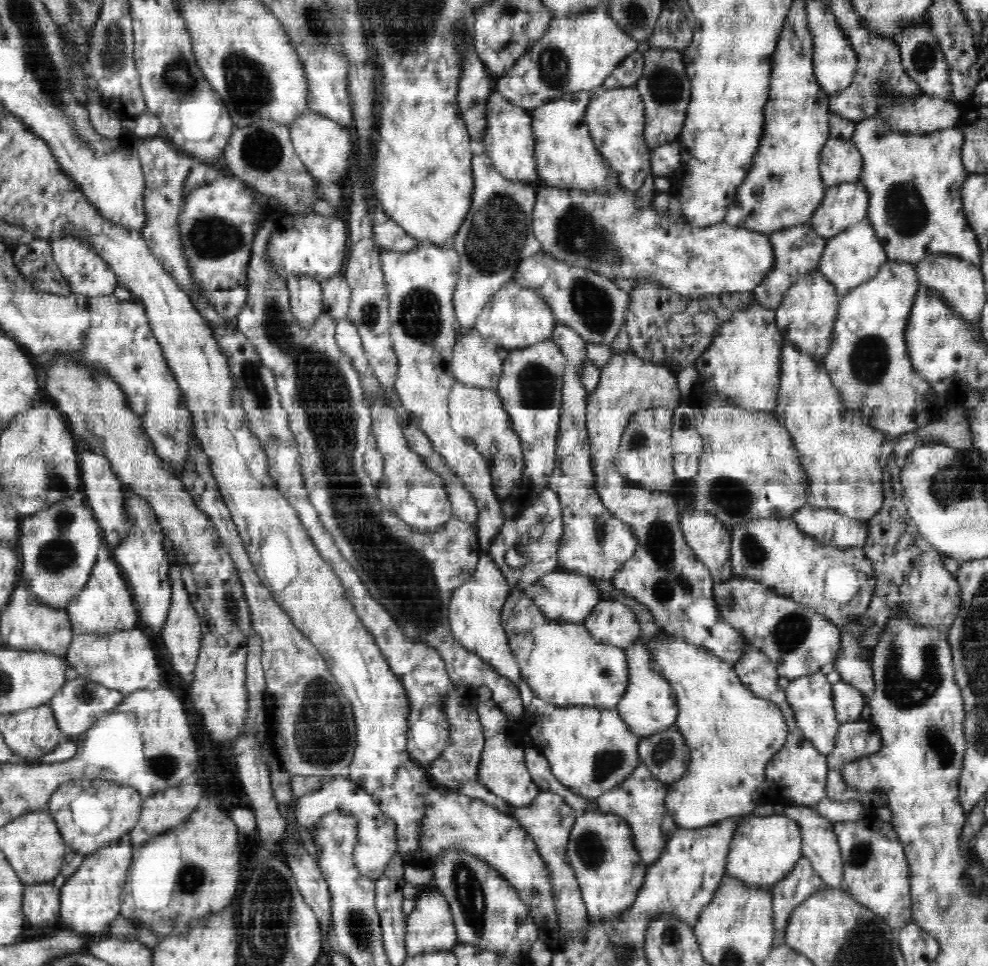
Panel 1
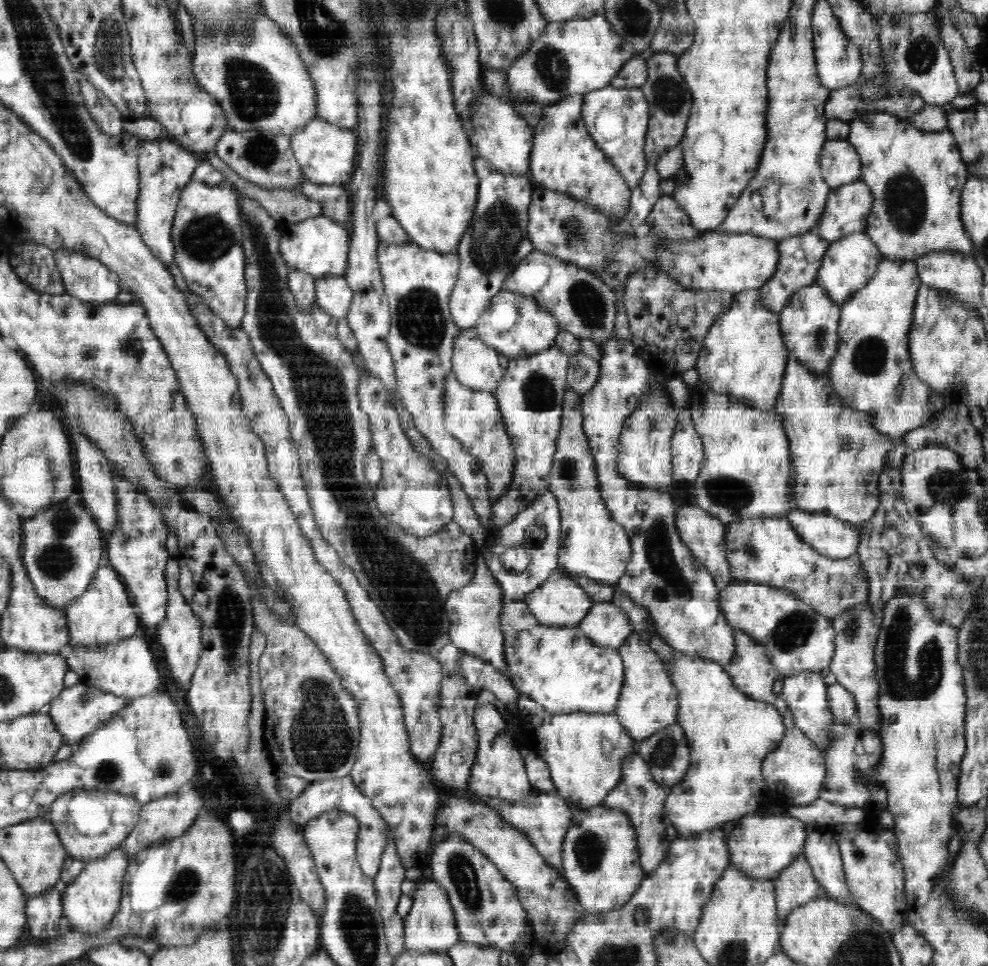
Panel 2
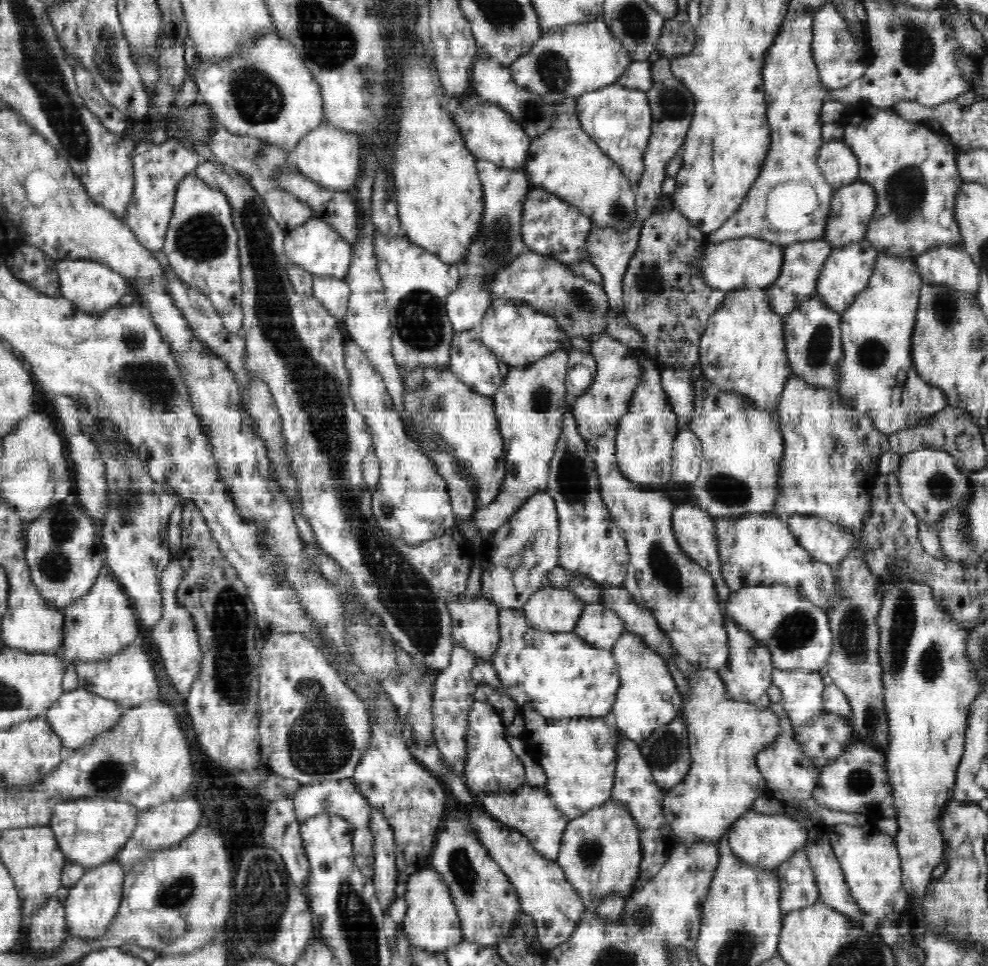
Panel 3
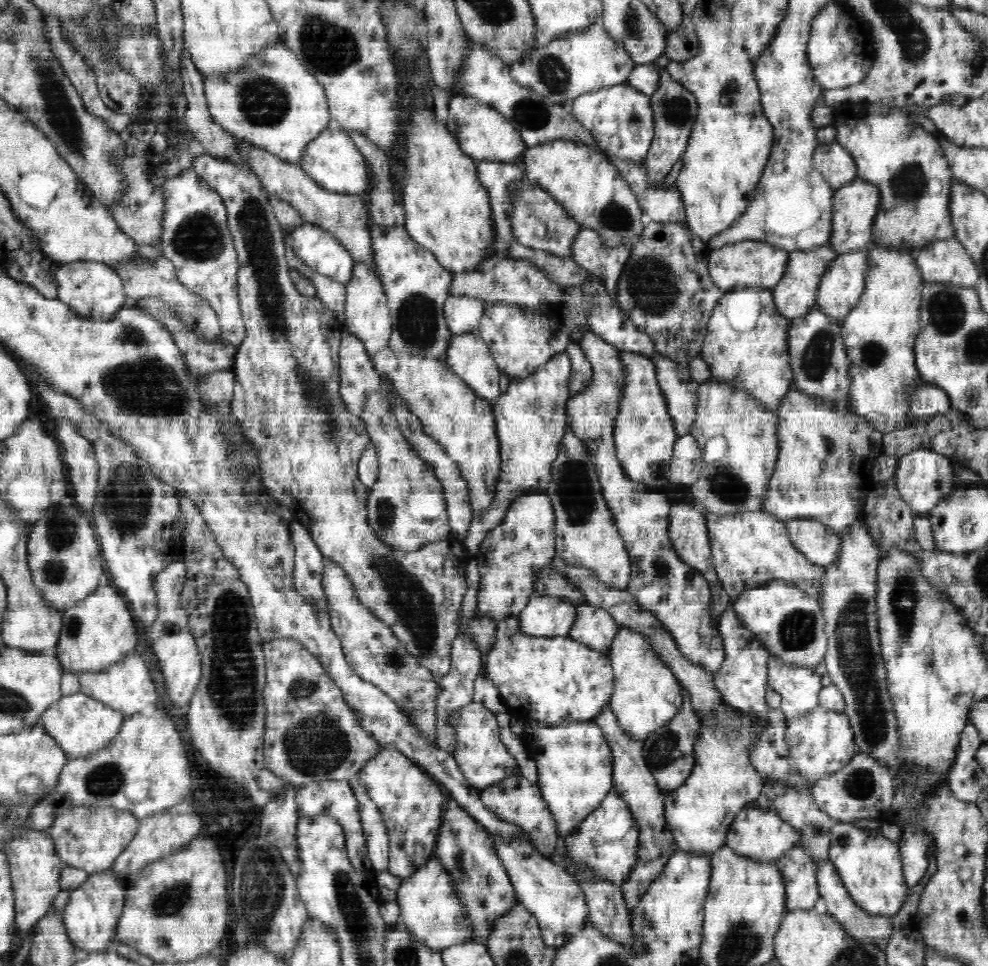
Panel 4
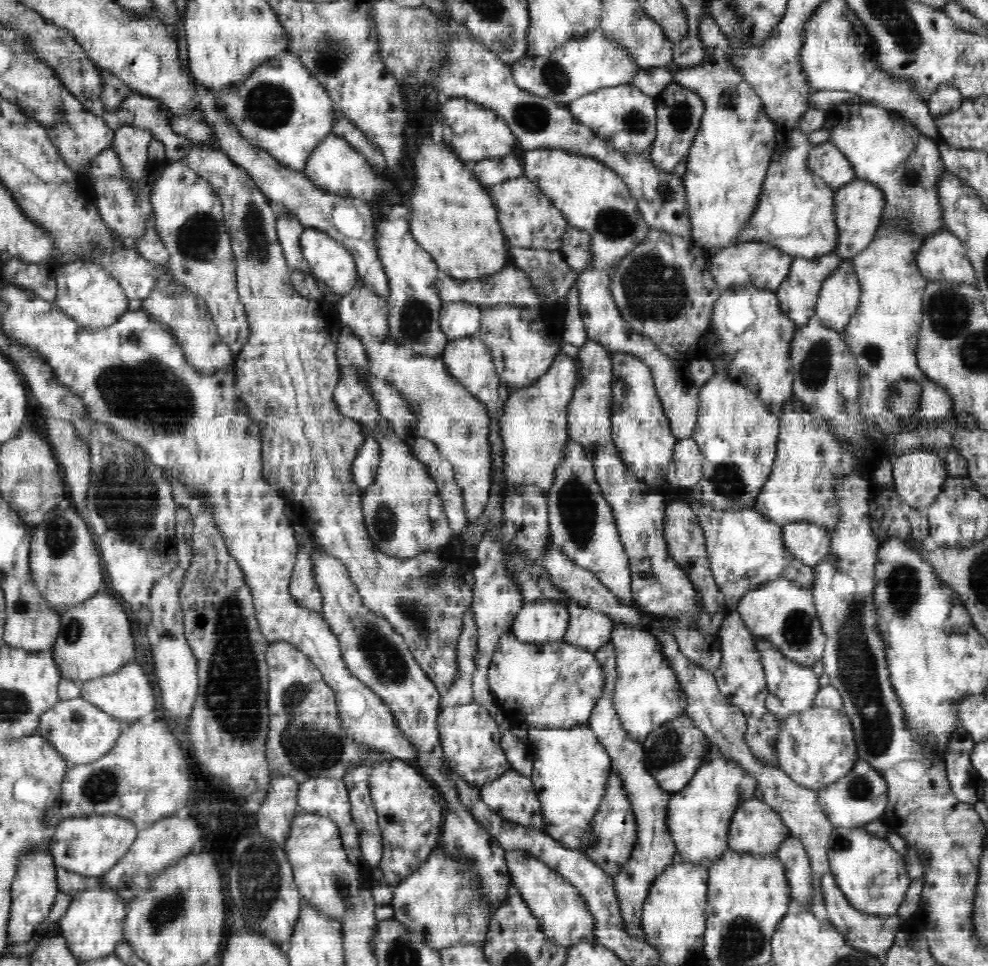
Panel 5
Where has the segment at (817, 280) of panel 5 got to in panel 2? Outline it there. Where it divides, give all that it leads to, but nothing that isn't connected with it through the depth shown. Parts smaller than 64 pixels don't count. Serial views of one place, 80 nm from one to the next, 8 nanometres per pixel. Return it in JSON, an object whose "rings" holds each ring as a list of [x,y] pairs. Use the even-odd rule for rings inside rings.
{"rings":[[[814,230],[806,235],[794,235],[788,239],[782,239],[777,242],[777,250],[780,258],[774,276],[764,283],[758,291],[760,291],[760,301],[765,308],[771,312],[780,315],[780,312],[789,304],[788,300],[792,298],[792,294],[804,286],[817,280],[817,272],[821,265],[823,256],[826,255],[828,248],[831,246],[826,240]]]}

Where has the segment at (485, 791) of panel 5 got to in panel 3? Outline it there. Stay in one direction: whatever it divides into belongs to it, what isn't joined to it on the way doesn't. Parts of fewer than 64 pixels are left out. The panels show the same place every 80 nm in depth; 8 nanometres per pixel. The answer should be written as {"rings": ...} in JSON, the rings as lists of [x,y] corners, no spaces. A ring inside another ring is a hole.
{"rings":[[[531,784],[514,795],[488,794],[481,802],[485,810],[494,818],[499,819],[512,830],[520,831],[531,842],[531,845],[545,859],[556,861],[561,847],[563,832],[567,827],[566,817],[557,810],[552,798],[543,790]]]}

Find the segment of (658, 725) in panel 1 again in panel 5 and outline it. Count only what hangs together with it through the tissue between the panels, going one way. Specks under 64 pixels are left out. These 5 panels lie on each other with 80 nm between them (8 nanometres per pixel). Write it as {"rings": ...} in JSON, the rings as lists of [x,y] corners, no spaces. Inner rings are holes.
{"rings":[[[616,624],[611,634],[617,663],[613,707],[622,729],[629,737],[643,743],[656,728],[686,714],[686,694],[672,666],[657,646],[656,637],[640,625]]]}

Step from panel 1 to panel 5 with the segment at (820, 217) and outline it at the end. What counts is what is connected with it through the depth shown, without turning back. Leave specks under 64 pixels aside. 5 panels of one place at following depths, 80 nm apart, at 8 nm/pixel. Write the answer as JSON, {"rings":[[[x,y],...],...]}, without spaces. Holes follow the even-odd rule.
{"rings":[[[855,179],[835,190],[833,204],[837,228],[836,255],[842,259],[858,256],[866,250],[878,232],[878,224],[885,212],[884,193],[874,184]]]}

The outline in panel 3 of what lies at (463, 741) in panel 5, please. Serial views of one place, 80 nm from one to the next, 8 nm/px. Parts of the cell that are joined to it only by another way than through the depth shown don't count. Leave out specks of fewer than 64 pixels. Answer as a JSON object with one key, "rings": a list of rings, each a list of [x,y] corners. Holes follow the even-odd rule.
{"rings":[[[475,701],[470,708],[468,722],[468,758],[462,778],[473,797],[484,798],[488,794],[514,795],[523,788],[525,768],[519,755],[511,749],[506,738],[504,722],[496,713],[495,708],[486,702]]]}

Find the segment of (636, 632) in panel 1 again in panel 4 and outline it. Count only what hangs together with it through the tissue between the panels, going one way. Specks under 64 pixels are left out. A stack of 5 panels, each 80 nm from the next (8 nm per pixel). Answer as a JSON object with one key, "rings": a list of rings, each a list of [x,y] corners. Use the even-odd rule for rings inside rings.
{"rings":[[[580,604],[577,617],[567,637],[584,643],[594,651],[606,652],[610,650],[620,627],[607,610]]]}

